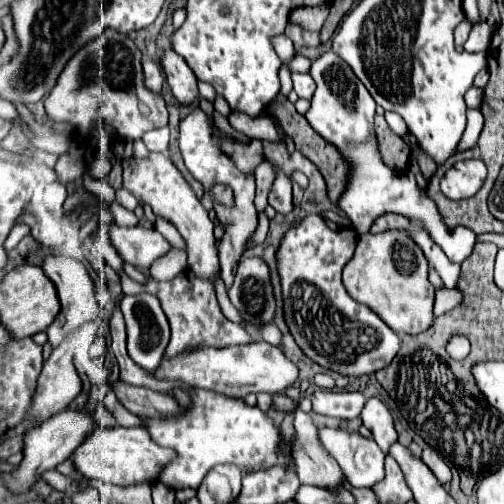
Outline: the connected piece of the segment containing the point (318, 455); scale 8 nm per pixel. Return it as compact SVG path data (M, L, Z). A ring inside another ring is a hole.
M275 393L273 395L273 409L287 415L287 413L293 413L293 427L295 427L295 435L293 435L293 445L291 445L291 455L293 455L293 465L295 465L295 471L299 475L299 481L303 485L317 485L317 487L335 487L341 483L341 469L337 465L337 461L327 453L327 449L323 447L319 435L317 435L317 427L313 425L311 421L311 415L309 413L303 413L297 403L285 395L279 395Z

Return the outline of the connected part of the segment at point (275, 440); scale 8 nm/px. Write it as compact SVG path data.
M199 389L193 397L193 407L189 407L183 417L151 419L145 425L155 443L177 451L177 459L171 461L159 477L159 481L165 481L175 491L183 487L197 489L207 471L221 463L233 463L241 467L241 471L257 471L291 463L289 447L281 449L279 431L273 427L269 415L259 407L247 407L243 399L217 395L213 391Z

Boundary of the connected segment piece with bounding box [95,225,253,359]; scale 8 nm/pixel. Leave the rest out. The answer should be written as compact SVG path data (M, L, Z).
M105 225L99 227L97 231L97 251L99 255L105 259L107 265L111 265L115 269L115 273L121 277L121 285L123 285L123 293L125 295L137 295L137 293L151 293L161 301L161 307L169 319L171 325L171 341L165 349L165 359L173 359L181 353L187 353L195 347L215 347L215 349L225 349L225 347L233 347L233 345L247 345L253 343L253 337L241 327L231 323L223 313L221 307L215 299L215 289L211 287L211 283L205 283L203 279L197 279L197 275L193 275L193 271L185 269L181 271L175 279L171 281L149 281L145 285L135 283L125 271L123 271L123 259L117 255L117 251L113 251L113 245L109 243L109 237L105 235Z

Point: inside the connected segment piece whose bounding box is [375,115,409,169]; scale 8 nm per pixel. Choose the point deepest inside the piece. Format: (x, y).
(391, 146)

